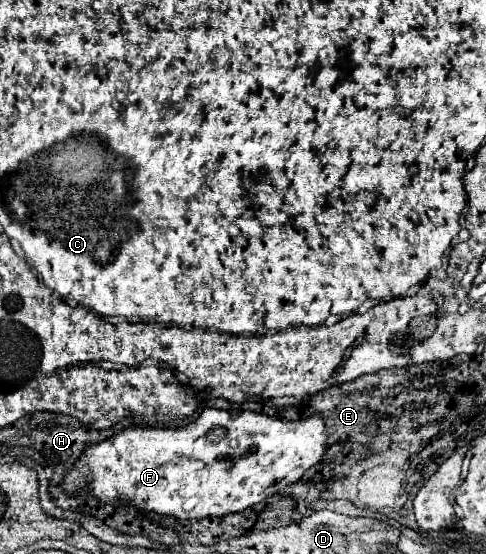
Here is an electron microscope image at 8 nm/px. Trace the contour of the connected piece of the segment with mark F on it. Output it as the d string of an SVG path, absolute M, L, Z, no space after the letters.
M203 408L199 418L187 426L133 426L101 444L89 446L77 460L75 468L65 476L63 488L69 494L91 490L103 502L125 498L139 510L171 514L175 518L223 516L229 512L243 512L249 506L265 502L273 494L283 494L287 486L301 480L311 466L319 464L325 452L327 430L321 414L313 414L311 418L297 422L285 422L251 410L241 410L235 414L217 408Z

